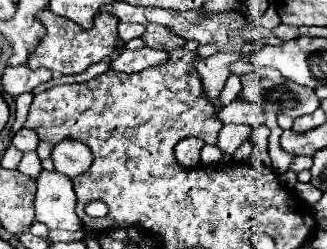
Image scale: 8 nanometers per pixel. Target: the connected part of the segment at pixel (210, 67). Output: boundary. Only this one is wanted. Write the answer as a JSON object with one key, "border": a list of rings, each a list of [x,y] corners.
{"border":[[[224,50],[224,52],[218,52],[214,56],[202,58],[198,62],[198,72],[200,72],[200,78],[204,80],[206,96],[212,100],[212,104],[214,104],[217,112],[222,108],[219,101],[220,90],[224,88],[228,76],[232,74],[230,72],[230,64],[238,62],[240,58],[242,58],[242,54]]]}

